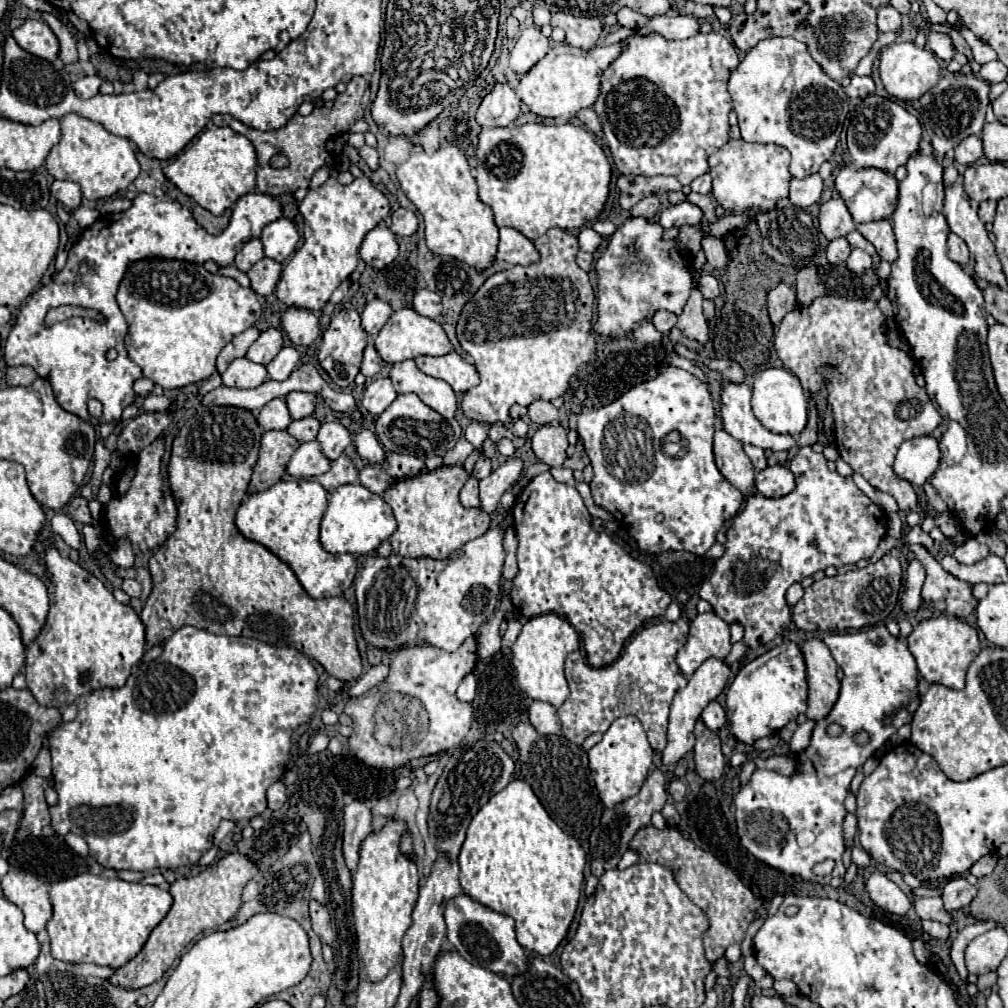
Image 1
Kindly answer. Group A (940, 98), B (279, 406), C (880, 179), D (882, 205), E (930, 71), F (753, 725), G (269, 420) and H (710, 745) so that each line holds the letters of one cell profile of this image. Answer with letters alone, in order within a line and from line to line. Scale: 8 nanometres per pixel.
A
B G
C D
E
F
H

